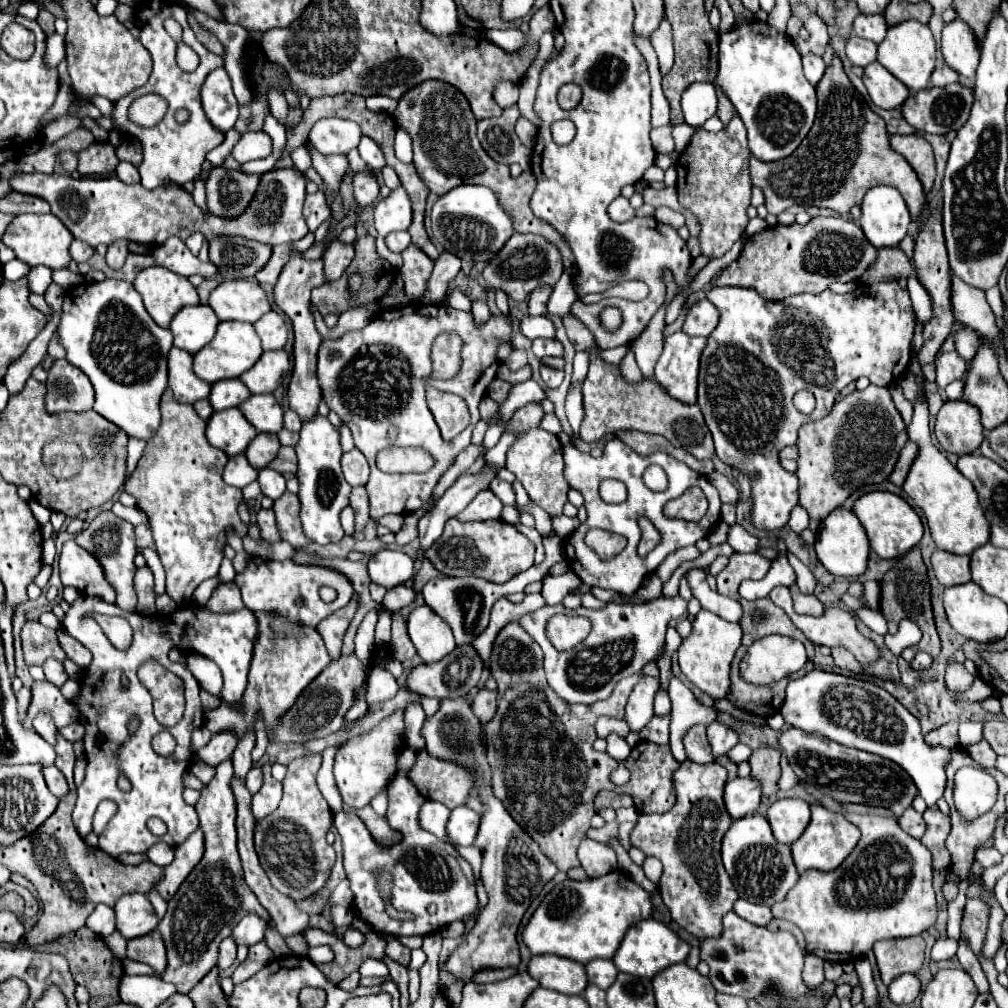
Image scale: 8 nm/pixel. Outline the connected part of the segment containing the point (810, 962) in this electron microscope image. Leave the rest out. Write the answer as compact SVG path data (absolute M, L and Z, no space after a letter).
M806 953L806 961L804 961L804 969L802 969L802 979L808 987L818 987L824 981L824 971L822 971L824 961L818 959L812 953Z

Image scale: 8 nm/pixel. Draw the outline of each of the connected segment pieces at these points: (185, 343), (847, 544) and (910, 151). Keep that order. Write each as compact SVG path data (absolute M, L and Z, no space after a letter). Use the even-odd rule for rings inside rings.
M210 305L184 307L170 323L174 345L188 353L198 353L216 335L218 317Z
M838 507L820 523L820 531L816 537L816 555L818 555L820 563L832 575L836 575L836 577L860 577L860 575L864 575L866 563L868 563L868 553L870 553L870 547L868 547L866 531L852 511Z
M892 135L890 143L892 143L892 149L904 155L904 159L912 165L924 189L930 191L936 177L936 165L934 165L930 143L922 135Z

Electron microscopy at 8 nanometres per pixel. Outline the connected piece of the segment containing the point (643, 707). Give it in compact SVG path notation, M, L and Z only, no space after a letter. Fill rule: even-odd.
M644 677L628 697L624 707L624 721L630 731L640 731L654 717L654 695L658 691L658 681L652 677Z

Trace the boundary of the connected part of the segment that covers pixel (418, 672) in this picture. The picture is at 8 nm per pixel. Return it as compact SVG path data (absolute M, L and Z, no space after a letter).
M472 645L456 647L450 655L446 655L442 661L436 663L422 663L410 671L406 677L406 689L420 695L420 697L438 697L438 699L458 699L464 697L472 687L476 687L480 673L484 671L484 665L474 651Z

